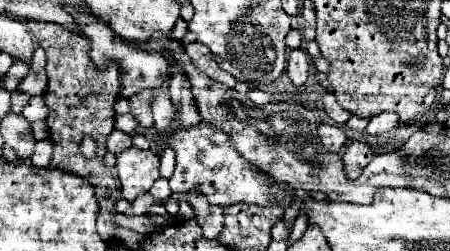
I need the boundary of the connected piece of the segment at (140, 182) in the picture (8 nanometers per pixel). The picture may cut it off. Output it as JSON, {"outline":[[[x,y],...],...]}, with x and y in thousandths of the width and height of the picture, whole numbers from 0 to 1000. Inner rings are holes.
{"outline":[[[304,586],[260,618],[260,705],[269,721],[269,777],[296,801],[304,777],[327,769],[336,737],[353,713],[353,618]]]}

